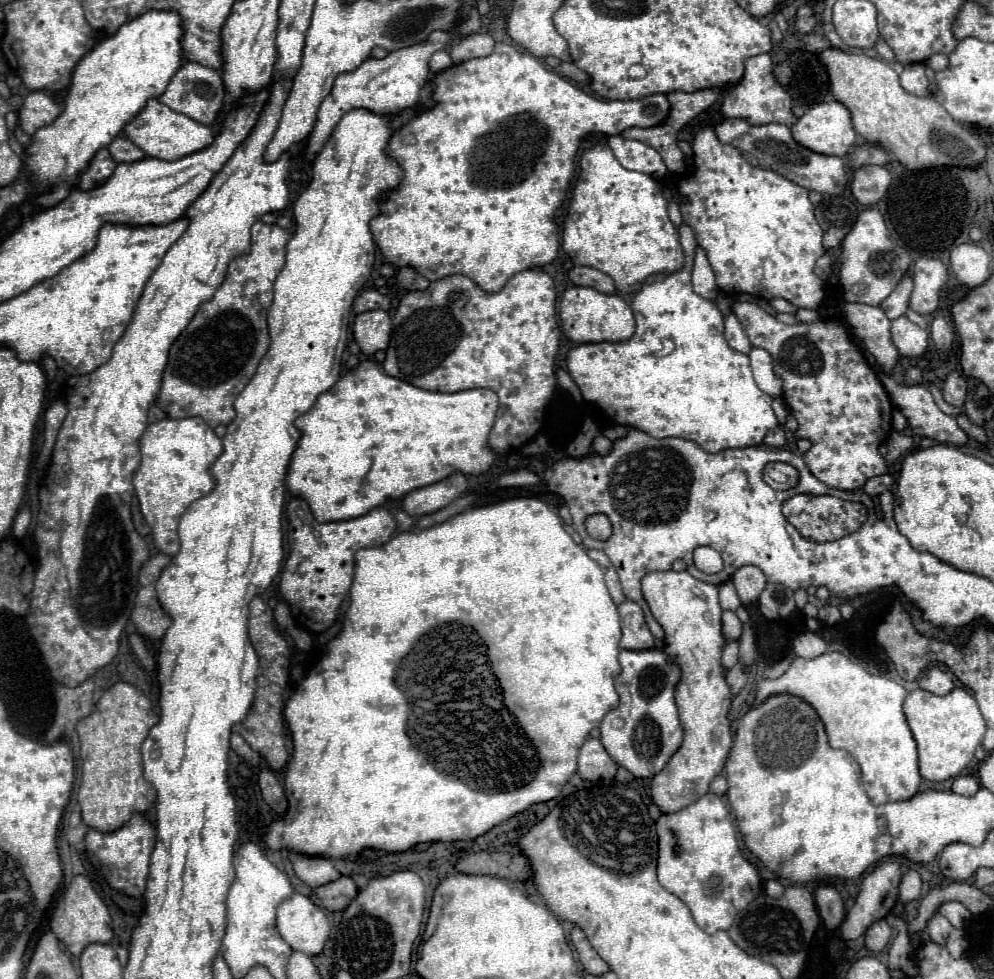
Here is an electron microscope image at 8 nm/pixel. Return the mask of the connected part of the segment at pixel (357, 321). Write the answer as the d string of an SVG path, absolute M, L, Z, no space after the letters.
M384 310L362 312L354 318L352 334L356 344L364 354L374 354L378 350L386 350L390 342L390 314Z

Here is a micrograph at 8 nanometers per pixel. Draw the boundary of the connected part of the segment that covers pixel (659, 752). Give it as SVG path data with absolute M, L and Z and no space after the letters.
M622 650L622 672L614 686L620 696L618 708L610 710L600 726L600 740L606 752L636 778L656 776L682 744L682 726L674 704L674 688L680 680L680 666L672 664L664 650Z

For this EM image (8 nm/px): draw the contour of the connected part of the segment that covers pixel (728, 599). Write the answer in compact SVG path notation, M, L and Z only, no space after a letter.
M730 580L724 582L724 584L720 584L718 588L720 588L720 606L724 610L736 610L742 604L740 598L738 598L738 594L736 594L736 588L734 588L734 584Z

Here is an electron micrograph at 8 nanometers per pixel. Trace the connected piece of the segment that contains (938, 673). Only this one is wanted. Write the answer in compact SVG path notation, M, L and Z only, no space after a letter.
M930 668L930 670L926 670L926 672L920 676L920 688L928 690L928 692L932 692L932 694L942 696L942 694L948 694L948 692L954 688L954 682L952 682L952 678L950 678L944 670L940 670L940 668Z

